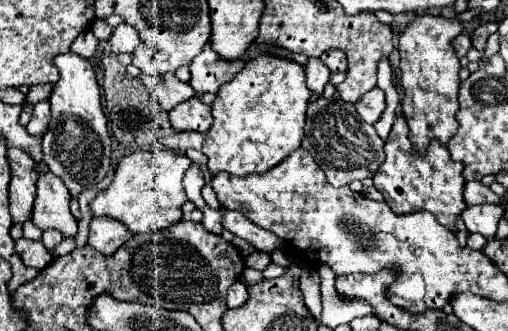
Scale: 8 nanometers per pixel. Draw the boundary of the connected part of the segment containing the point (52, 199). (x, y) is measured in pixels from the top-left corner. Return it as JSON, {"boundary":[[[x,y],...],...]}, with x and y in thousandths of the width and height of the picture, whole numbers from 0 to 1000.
{"boundary":[[[94,514],[94,526],[79,526],[71,568],[75,592],[67,610],[63,671],[83,695],[110,689],[126,713],[150,713],[154,671],[138,647],[138,586],[126,550]]]}

